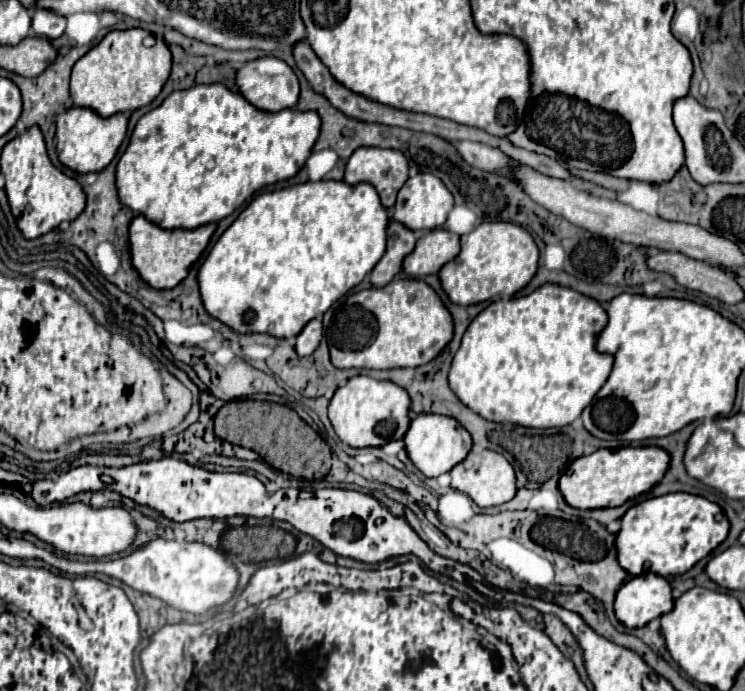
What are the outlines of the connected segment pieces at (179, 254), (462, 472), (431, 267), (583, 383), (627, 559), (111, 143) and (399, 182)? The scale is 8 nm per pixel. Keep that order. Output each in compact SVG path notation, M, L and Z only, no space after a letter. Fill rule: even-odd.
M142 215L132 219L132 225L128 229L128 243L130 243L130 255L132 265L142 277L144 283L148 283L154 289L172 289L176 287L186 275L192 263L198 261L202 251L208 247L208 241L212 233L216 231L216 223L202 225L198 229L160 229L158 225L146 221Z
M484 449L482 453L470 451L464 461L460 461L452 471L452 487L466 493L478 507L492 507L510 501L516 495L516 475L512 465L496 451Z
M432 229L416 241L416 247L404 257L404 273L410 277L424 277L438 273L440 267L452 261L460 251L460 237L446 229Z
M546 283L524 297L502 297L490 303L466 329L448 373L450 389L474 413L496 423L548 429L570 425L594 399L612 371L612 357L596 351L594 343L606 325L602 305L574 289Z
M666 493L630 507L620 519L616 551L620 567L630 575L682 575L716 549L728 535L728 519L716 503L690 493Z
M70 107L56 117L56 149L64 167L80 173L98 173L104 169L118 153L120 143L126 137L128 117L124 113L116 113L112 117L100 117L92 109L86 107Z
M360 147L346 161L344 181L350 185L370 183L376 187L386 209L394 207L396 193L408 179L408 161L396 149Z

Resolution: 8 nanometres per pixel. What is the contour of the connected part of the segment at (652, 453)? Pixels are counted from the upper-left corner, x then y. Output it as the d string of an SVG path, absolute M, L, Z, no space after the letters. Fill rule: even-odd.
M622 447L598 449L580 461L572 461L568 471L560 477L558 487L566 503L576 509L602 509L618 507L624 501L650 491L666 473L670 455L660 447Z

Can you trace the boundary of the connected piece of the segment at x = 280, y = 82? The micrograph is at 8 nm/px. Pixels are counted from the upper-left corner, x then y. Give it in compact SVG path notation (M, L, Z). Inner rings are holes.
M260 57L254 61L248 61L240 67L236 83L240 87L240 93L258 109L262 111L282 111L282 109L292 109L298 103L300 97L300 87L296 73L276 57Z

